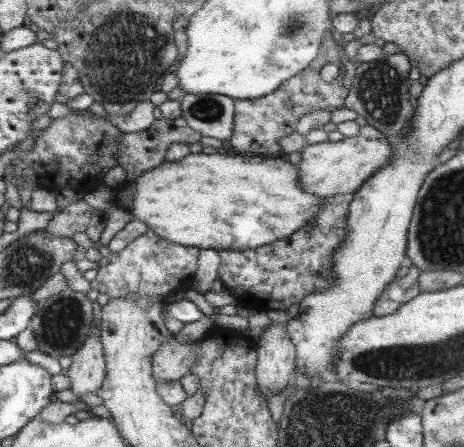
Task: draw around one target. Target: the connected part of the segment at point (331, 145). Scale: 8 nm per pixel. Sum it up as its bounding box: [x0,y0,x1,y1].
[298,126,392,199]

